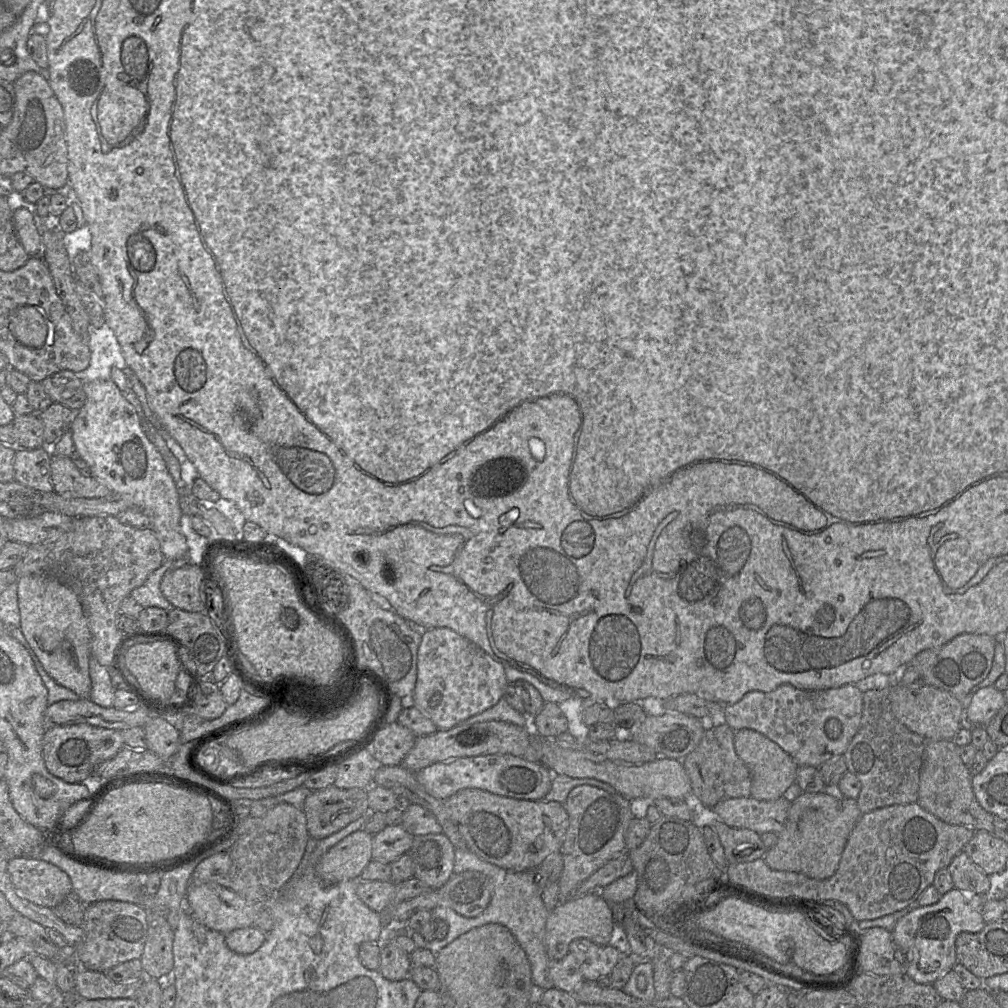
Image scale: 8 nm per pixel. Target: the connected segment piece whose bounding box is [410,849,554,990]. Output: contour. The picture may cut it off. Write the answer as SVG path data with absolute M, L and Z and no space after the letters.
M455 849L453 874L465 871L479 872L490 880L493 890L489 904L481 914L473 918L461 916L448 907L435 907L431 910L432 918L444 920L448 925L448 933L443 940L426 941L419 932L410 932L415 948L424 948L436 955L457 937L471 929L488 923L501 924L512 933L525 952L531 967L532 984L543 990L554 988L549 976L550 959L545 947L545 927L549 912L542 901L542 889L535 882L536 870L509 871L480 859L469 849Z

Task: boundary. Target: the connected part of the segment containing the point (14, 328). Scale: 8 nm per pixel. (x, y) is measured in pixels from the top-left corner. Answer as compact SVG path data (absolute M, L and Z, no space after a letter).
M36 306L18 307L10 315L9 329L14 338L26 347L42 347L48 335L47 319Z

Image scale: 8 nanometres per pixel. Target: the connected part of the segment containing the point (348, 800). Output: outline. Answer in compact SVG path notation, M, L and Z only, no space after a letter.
M333 784L312 791L305 799L303 812L309 836L326 838L370 813L367 789L341 789Z

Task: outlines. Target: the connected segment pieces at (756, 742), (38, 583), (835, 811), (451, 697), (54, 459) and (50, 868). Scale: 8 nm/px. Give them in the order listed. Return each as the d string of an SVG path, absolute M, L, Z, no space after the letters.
M751 729L736 730L734 747L751 773L750 797L764 801L775 800L781 798L784 792L796 783L796 774L799 769L797 763L779 745L763 734Z
M48 575L23 576L16 582L19 628L42 667L58 684L72 690L79 698L89 698L91 631L77 594Z
M803 792L791 802L784 828L763 860L776 871L791 871L824 880L836 872L852 829L861 817L857 799L836 798L822 792Z
M433 628L422 636L418 649L416 686L408 704L429 718L438 730L449 730L496 705L507 685L502 664L452 629Z
M51 456L50 476L54 491L62 496L100 498L111 493L91 474L82 474L69 456Z
M12 858L7 871L17 894L39 906L53 908L72 891L69 876L57 866L40 859Z

